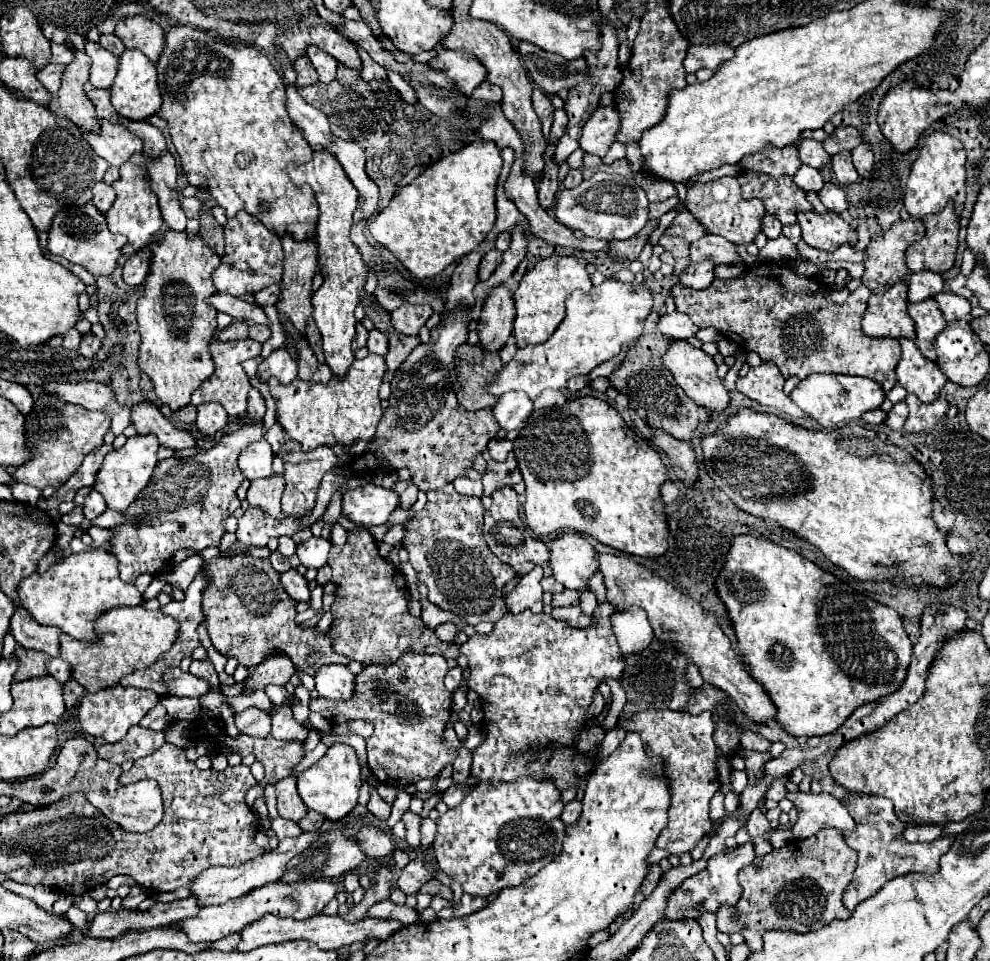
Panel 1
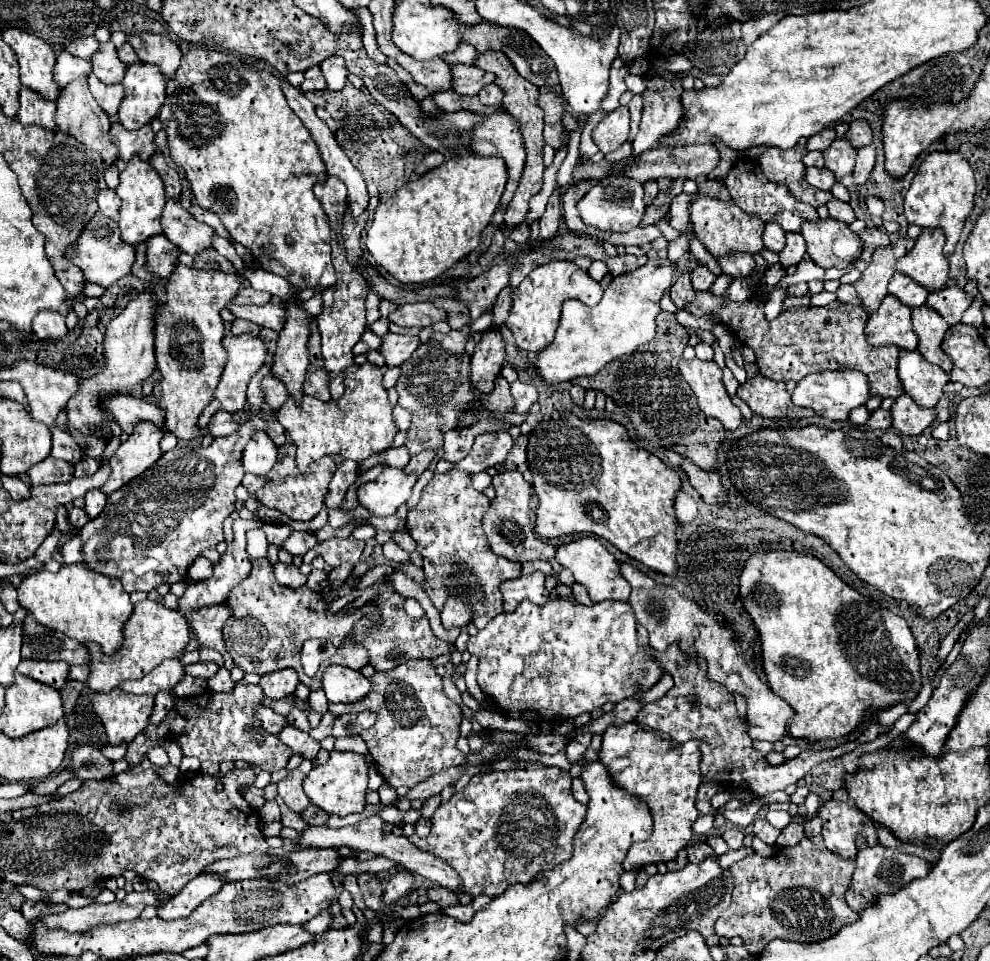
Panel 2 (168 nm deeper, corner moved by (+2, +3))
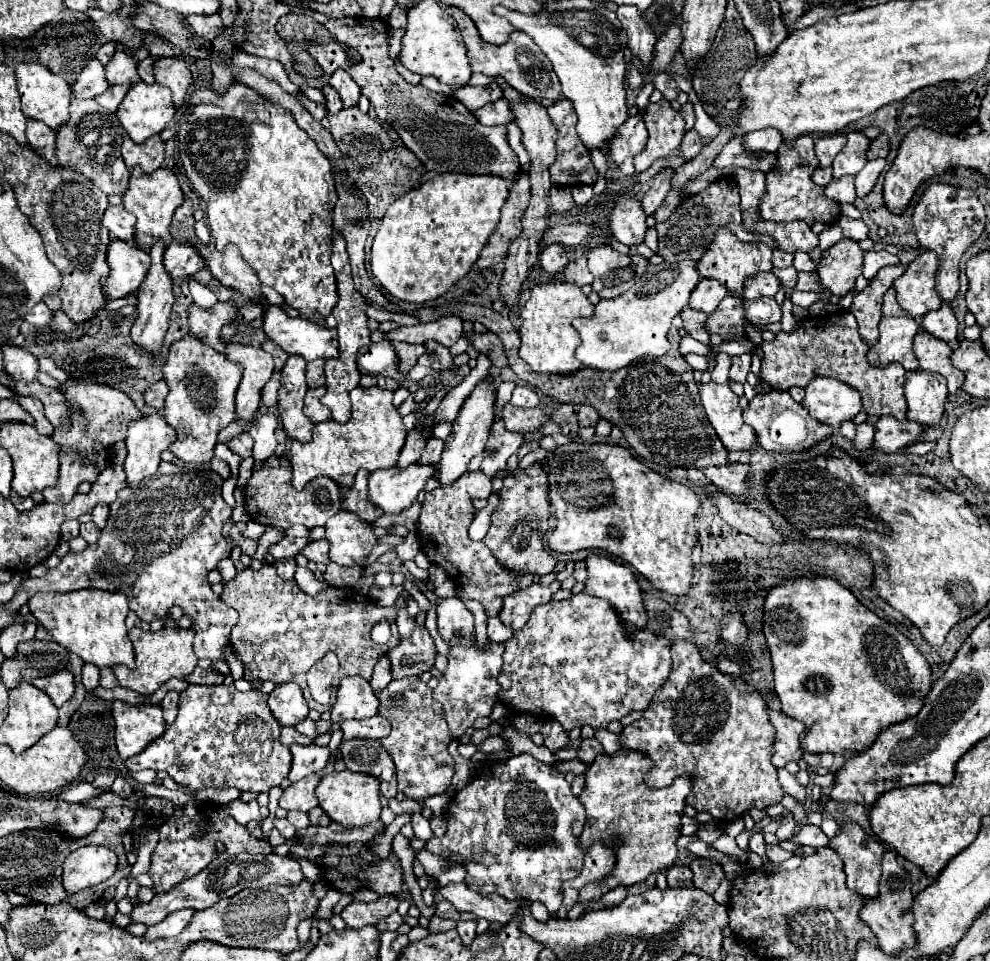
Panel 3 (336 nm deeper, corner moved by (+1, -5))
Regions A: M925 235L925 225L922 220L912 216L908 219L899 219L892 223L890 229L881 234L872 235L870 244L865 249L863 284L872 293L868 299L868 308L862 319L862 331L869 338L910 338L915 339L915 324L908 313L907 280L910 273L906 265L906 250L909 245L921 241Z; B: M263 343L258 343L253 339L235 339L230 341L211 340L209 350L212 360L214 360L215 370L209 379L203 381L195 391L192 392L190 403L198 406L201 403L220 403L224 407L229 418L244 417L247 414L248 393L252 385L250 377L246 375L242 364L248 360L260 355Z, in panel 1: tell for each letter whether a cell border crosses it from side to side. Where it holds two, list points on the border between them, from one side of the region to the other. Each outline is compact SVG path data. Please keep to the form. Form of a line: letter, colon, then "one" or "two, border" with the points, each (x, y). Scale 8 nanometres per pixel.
A: two, border (905, 279), (895, 280), (882, 291), (872, 292)
B: one

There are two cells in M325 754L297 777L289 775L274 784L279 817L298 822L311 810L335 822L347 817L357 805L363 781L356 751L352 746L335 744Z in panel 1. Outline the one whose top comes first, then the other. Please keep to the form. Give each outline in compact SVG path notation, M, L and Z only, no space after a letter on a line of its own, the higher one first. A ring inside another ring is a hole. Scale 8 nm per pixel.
M331 745L326 755L318 759L297 776L297 790L309 810L320 813L325 819L339 821L347 817L358 803L359 791L363 785L359 758L352 746Z
M289 775L280 779L274 784L274 788L276 789L276 808L279 817L298 822L306 816L309 809L298 794L296 776Z

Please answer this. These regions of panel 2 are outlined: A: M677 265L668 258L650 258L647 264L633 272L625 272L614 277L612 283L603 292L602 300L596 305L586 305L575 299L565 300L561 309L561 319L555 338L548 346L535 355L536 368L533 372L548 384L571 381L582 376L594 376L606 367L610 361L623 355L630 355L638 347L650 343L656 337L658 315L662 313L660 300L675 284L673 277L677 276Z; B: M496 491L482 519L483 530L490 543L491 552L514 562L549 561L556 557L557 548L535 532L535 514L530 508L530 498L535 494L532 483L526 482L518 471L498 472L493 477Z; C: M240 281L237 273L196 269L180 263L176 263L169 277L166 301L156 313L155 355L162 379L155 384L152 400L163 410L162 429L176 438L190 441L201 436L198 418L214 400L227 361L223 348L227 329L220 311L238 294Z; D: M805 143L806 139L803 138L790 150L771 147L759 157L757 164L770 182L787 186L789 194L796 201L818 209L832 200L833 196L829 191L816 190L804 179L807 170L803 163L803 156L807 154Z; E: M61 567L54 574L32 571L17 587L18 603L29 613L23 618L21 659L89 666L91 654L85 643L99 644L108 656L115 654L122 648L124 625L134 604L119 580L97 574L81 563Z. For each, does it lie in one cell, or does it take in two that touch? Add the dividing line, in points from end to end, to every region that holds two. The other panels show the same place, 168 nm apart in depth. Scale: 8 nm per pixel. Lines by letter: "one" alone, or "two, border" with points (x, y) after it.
A: one
B: one
C: one
D: one
E: two, border (29, 614), (47, 627), (61, 631), (84, 643)

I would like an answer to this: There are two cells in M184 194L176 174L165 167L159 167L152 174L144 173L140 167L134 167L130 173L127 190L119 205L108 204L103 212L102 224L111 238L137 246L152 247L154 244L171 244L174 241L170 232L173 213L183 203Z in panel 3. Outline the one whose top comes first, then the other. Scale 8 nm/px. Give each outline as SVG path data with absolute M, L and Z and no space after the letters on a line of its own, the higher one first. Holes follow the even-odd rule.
M134 167L130 173L127 190L122 195L123 207L136 218L132 244L148 247L157 243L171 244L174 241L170 232L173 213L183 203L184 197L174 171L159 167L152 174L147 174L140 167Z
M122 203L108 204L103 212L102 224L107 228L111 238L132 244L135 223L135 215L127 212Z

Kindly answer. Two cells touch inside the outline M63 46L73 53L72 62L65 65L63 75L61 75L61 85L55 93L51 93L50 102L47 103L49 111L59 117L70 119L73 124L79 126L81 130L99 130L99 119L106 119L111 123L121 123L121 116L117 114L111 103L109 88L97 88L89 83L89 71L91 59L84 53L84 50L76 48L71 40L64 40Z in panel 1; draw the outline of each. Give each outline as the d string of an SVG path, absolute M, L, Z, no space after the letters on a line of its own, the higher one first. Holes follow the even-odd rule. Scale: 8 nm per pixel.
M64 40L62 44L73 53L74 58L65 65L60 89L51 93L48 109L59 117L70 119L81 130L99 130L94 105L84 90L89 82L91 59L84 50L76 48L71 40Z
M87 83L84 86L85 94L88 99L94 105L97 119L106 119L111 121L111 123L121 123L121 116L117 114L116 109L114 109L111 103L110 90L109 88L97 88Z

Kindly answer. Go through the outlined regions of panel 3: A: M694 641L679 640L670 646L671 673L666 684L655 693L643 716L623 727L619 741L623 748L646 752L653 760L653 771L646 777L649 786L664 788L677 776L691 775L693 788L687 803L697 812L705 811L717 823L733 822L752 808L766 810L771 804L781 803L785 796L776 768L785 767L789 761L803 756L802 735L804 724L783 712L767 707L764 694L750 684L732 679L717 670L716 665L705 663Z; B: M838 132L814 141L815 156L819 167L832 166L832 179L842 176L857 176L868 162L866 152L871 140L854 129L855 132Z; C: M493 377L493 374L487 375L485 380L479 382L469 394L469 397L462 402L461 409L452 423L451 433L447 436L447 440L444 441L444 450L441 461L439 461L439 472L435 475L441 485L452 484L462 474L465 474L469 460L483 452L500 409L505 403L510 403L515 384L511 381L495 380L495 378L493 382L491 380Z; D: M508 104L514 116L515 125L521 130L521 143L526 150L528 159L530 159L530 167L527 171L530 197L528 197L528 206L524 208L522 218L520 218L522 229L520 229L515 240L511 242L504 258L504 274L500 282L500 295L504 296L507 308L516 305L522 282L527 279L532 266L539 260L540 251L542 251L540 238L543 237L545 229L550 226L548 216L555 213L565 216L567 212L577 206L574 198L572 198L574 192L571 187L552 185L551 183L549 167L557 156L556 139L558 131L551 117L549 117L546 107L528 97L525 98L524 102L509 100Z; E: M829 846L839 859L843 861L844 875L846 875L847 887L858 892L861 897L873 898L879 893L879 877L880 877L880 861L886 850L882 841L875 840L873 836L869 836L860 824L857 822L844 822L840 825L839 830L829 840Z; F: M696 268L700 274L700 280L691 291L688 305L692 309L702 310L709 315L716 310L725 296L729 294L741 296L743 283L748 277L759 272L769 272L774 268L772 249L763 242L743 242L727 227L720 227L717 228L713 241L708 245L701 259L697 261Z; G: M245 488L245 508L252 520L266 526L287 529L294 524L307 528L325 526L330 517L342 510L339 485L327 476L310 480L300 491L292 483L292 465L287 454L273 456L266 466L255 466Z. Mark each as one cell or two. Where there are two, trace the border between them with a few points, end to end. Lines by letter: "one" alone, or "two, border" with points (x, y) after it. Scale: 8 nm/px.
A: two, border (768, 708), (766, 710), (767, 718), (774, 730), (770, 760), (776, 767)
B: two, border (846, 132), (844, 145), (832, 159), (832, 165)
C: two, border (497, 380), (495, 385), (495, 412), (497, 415)
D: two, border (552, 185), (548, 190), (551, 213)
E: one
F: two, border (700, 277), (716, 279), (729, 293)
G: one

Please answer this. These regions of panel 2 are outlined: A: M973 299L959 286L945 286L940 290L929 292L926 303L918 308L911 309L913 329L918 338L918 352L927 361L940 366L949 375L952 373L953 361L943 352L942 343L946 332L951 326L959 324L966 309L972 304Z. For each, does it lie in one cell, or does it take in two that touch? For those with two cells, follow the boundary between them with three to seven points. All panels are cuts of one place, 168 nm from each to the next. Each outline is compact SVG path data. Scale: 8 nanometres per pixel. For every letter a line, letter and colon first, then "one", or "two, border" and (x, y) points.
A: two, border (925, 305), (931, 307), (950, 326)

